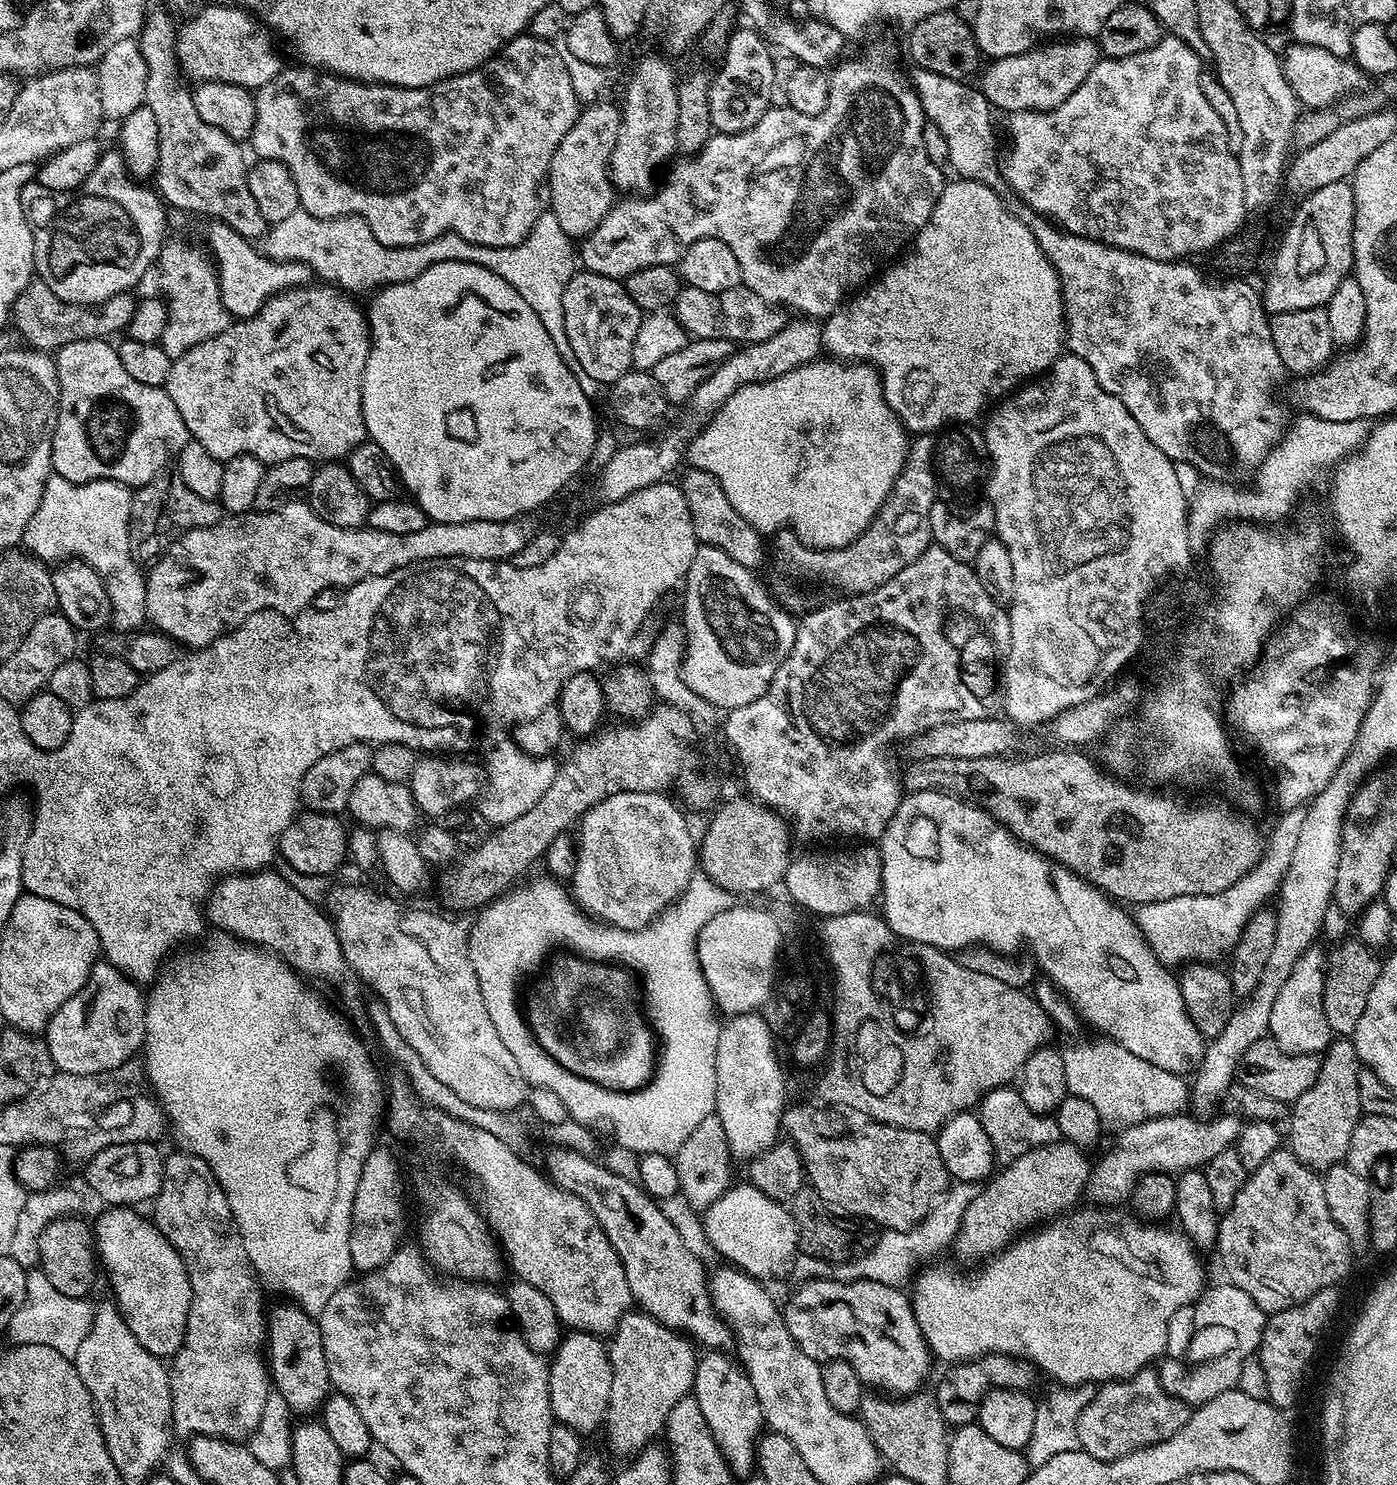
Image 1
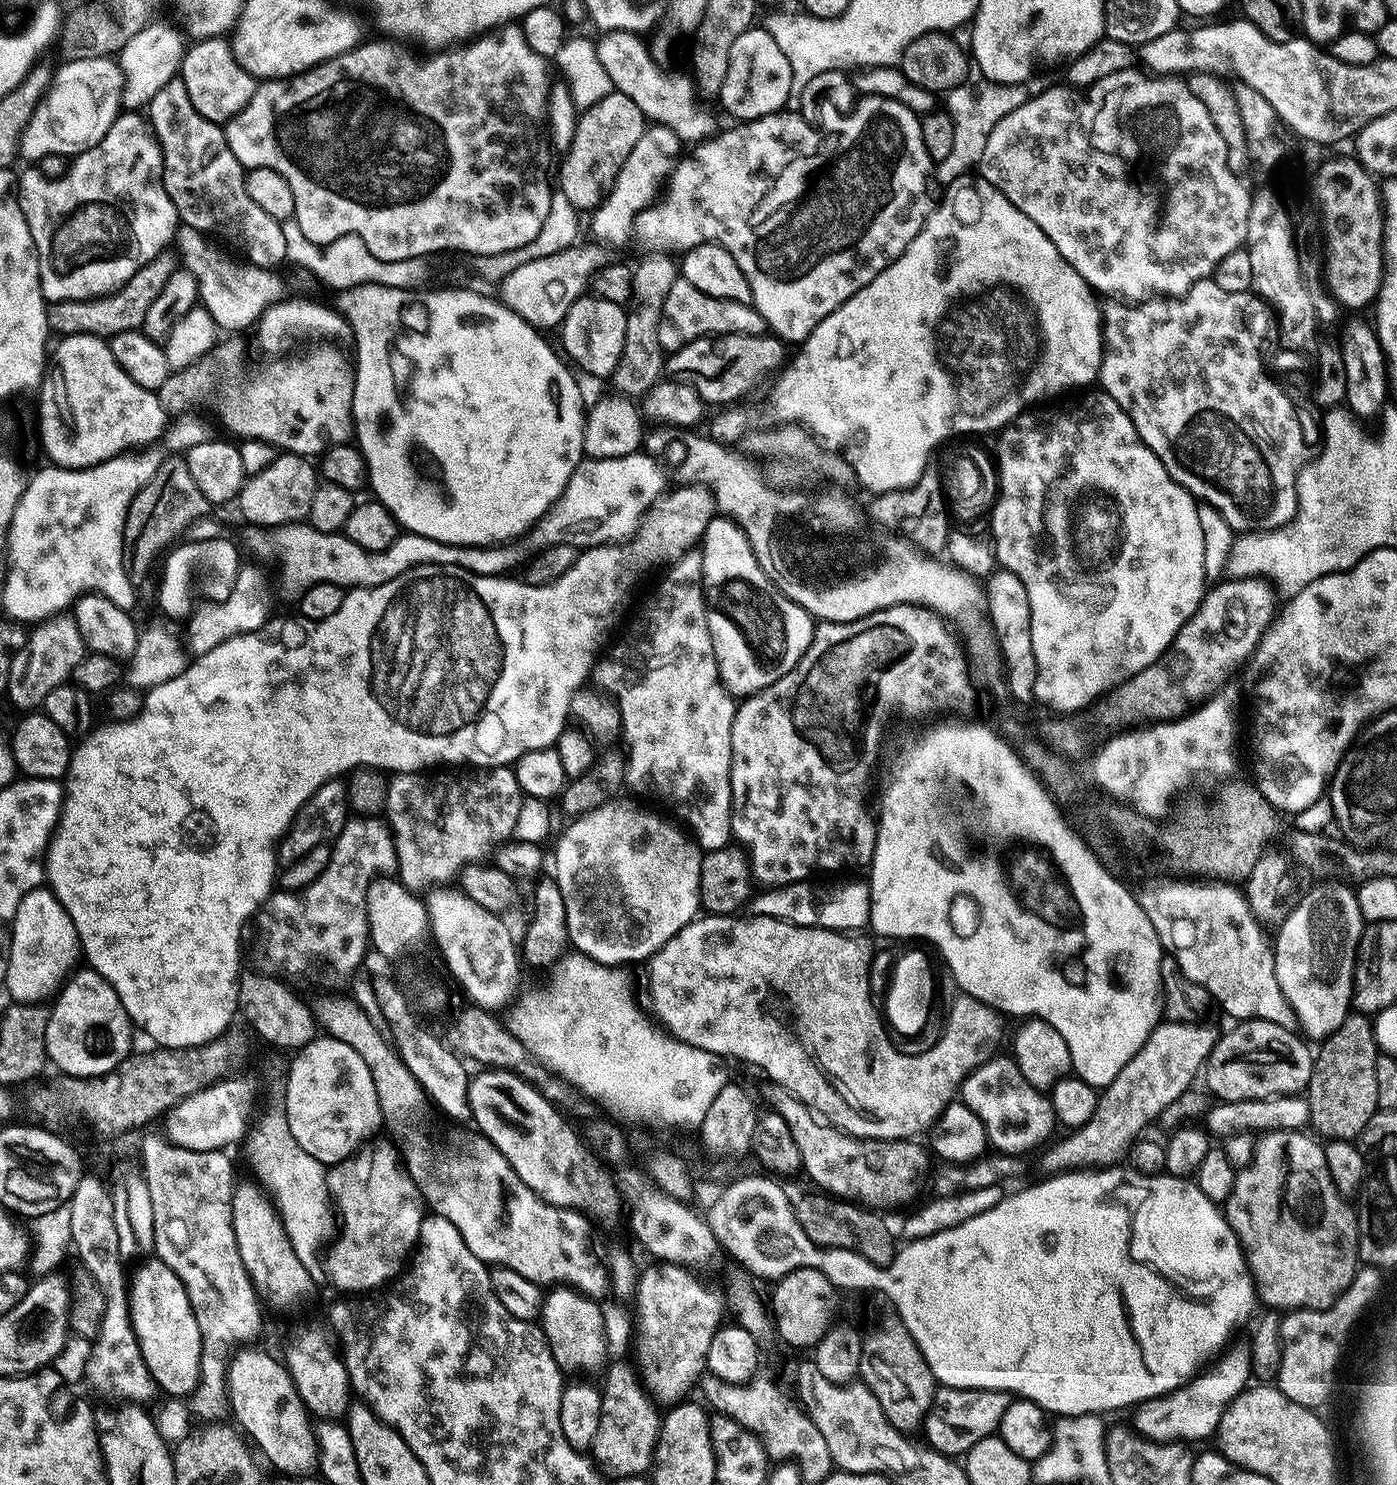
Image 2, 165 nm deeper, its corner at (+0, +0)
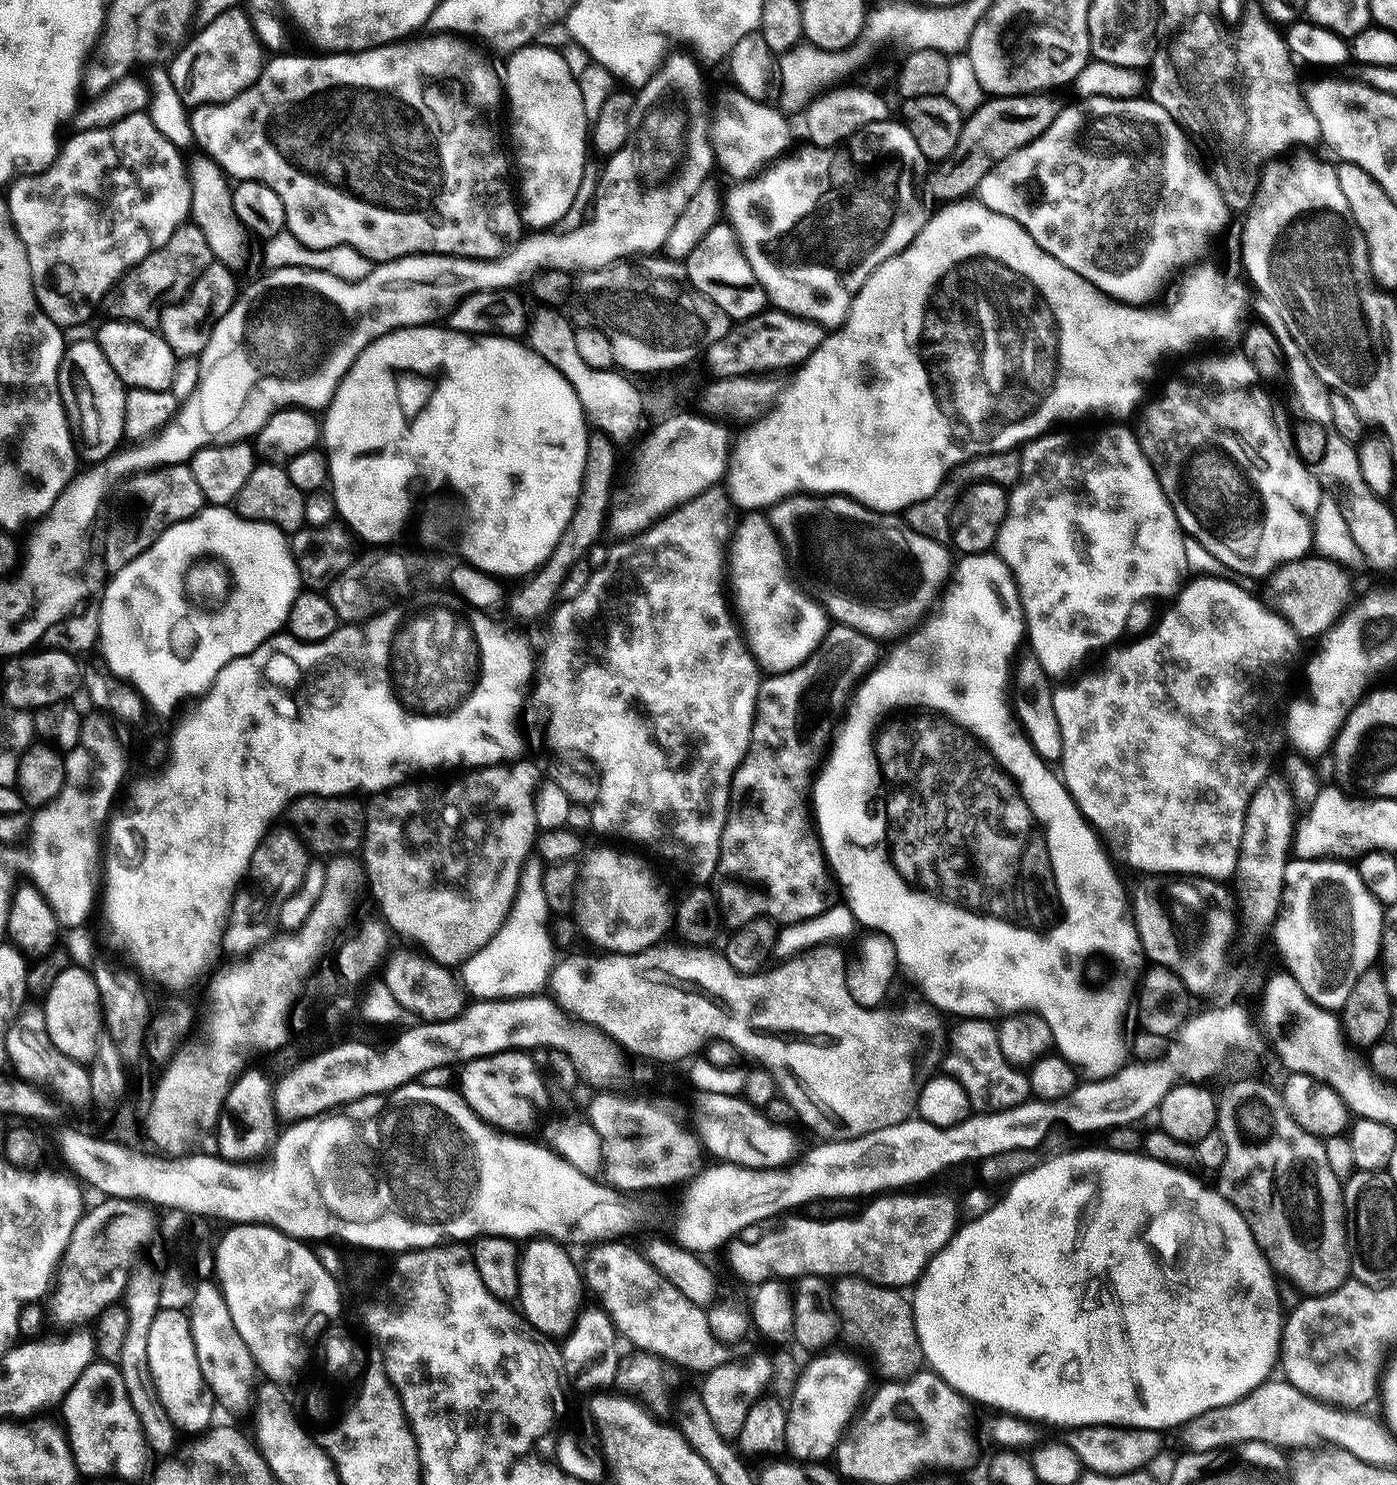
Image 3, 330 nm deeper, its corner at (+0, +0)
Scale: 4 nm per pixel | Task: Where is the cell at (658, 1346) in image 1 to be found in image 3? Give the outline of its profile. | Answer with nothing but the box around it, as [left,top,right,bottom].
[727,1194,958,1290]

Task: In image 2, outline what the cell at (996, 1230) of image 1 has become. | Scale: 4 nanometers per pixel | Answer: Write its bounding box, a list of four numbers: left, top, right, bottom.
[1044,1022,1218,1174]

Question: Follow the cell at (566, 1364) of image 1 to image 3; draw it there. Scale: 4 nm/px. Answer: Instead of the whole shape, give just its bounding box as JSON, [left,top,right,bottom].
[518,1238,586,1338]

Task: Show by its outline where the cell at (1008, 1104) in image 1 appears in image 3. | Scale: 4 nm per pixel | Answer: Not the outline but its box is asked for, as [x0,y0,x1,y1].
[943,1018,1029,1112]

